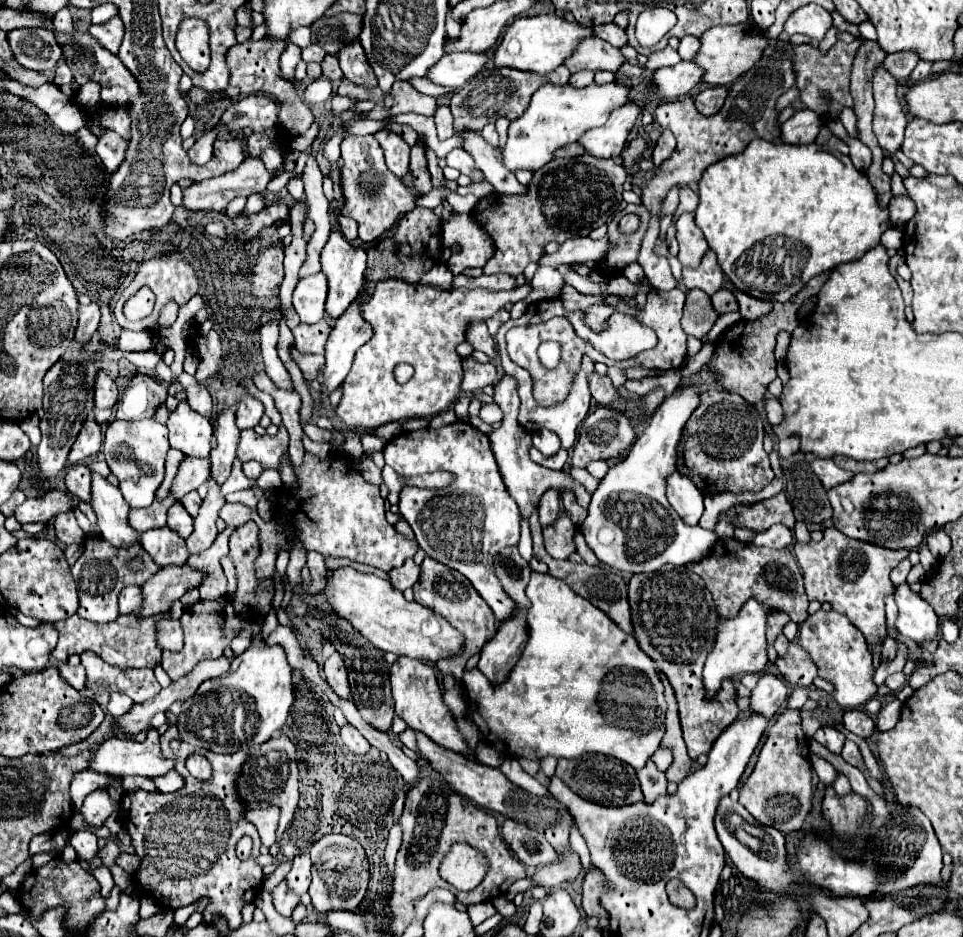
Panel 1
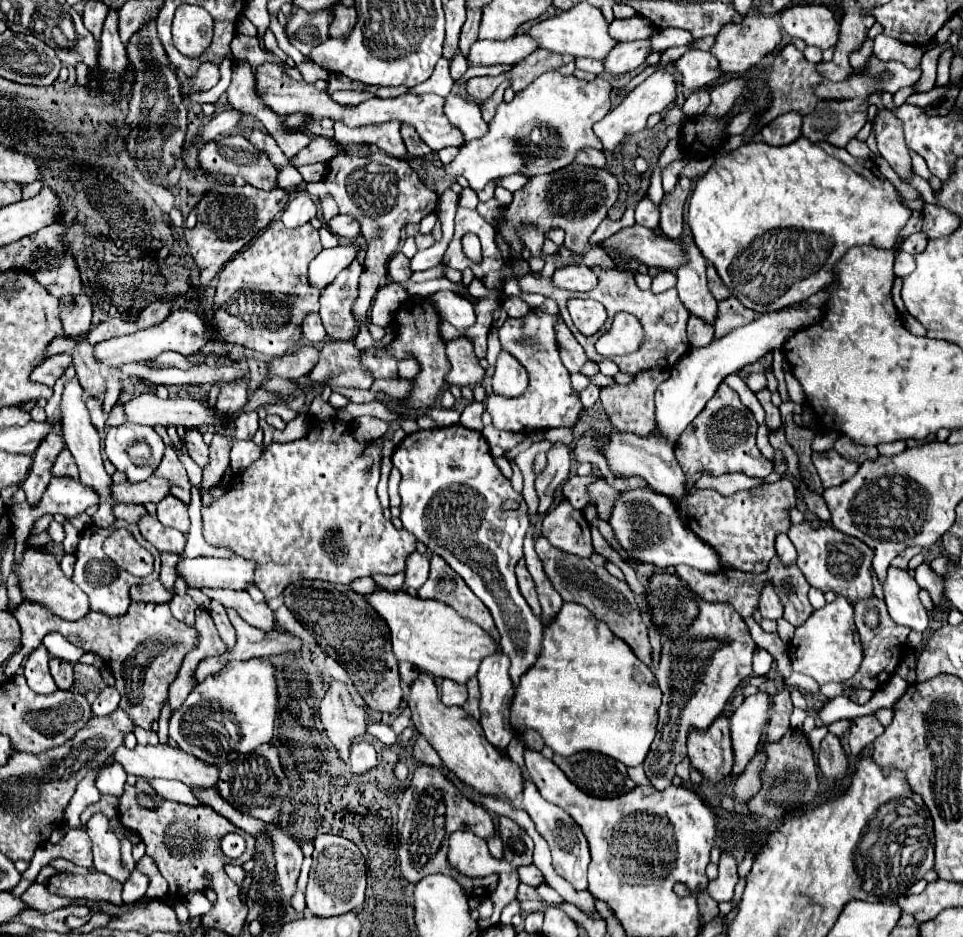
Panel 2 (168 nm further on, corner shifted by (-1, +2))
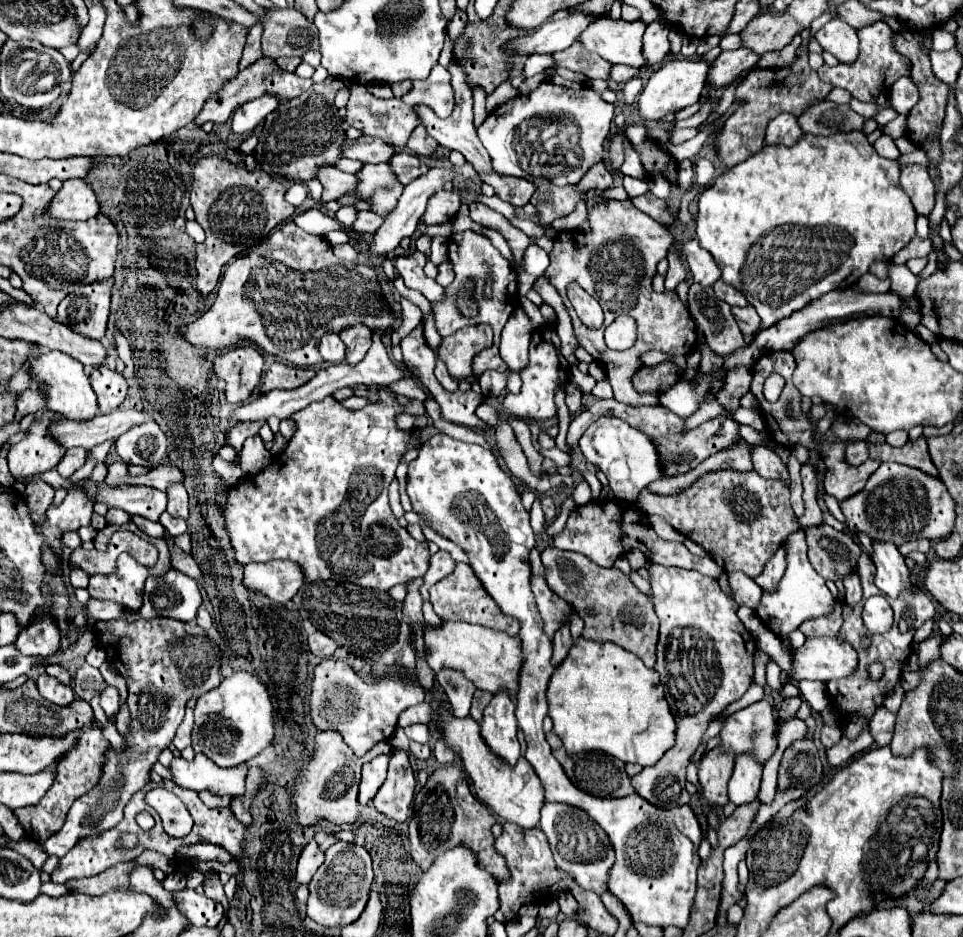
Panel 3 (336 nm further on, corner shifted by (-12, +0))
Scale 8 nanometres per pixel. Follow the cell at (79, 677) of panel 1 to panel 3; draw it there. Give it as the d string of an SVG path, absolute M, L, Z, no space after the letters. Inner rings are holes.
M51 664L51 666L47 666L47 668L45 668L45 672L47 672L49 676L53 676L55 680L63 682L63 684L71 684L71 674L69 674L69 672L67 672L63 666Z

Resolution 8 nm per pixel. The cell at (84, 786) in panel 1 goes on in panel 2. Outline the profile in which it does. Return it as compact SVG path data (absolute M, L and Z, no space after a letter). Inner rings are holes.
M120 764L100 766L94 784L100 790L100 794L120 798L124 792L124 784L126 784L126 772L124 768L120 768Z

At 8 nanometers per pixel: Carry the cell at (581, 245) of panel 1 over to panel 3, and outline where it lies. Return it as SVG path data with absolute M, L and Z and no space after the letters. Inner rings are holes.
M697 240L685 242L681 252L687 258L687 266L689 266L689 270L693 274L693 280L697 284L709 288L721 278L719 266L715 266L715 260L711 258L711 254L707 254L707 250L703 250Z

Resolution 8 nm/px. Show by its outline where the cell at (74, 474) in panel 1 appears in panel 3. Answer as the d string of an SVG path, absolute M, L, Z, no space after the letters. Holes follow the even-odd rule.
M71 448L71 450L67 450L65 458L57 464L57 472L63 478L71 476L77 468L81 468L85 464L85 456L87 456L87 450L83 450L83 448Z

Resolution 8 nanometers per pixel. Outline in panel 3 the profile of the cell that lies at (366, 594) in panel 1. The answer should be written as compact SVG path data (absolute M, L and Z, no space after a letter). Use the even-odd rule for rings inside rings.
M445 622L441 628L425 628L425 644L429 648L427 662L433 672L439 672L443 668L461 670L471 682L475 682L479 690L487 690L491 694L507 692L511 698L517 696L519 672L523 664L521 642L517 636L509 636L499 630L469 622Z

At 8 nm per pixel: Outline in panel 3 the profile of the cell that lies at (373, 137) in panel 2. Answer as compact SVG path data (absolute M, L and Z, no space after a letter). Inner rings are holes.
M351 84L349 92L351 92L351 96L347 102L345 122L353 128L363 130L363 134L367 134L367 136L379 136L397 148L403 148L407 144L411 132L421 124L421 118L419 118L419 114L415 114L415 108L401 102L401 98L391 98L391 100L375 98L373 94L367 92L367 88L363 84Z

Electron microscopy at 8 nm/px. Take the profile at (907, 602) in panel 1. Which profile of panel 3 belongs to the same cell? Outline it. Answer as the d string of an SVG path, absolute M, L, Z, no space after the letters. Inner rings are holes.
M875 542L873 544L873 562L877 566L875 574L875 586L881 588L885 596L897 598L901 592L909 590L913 584L909 580L909 568L905 566L905 558L897 550L897 546L891 546L891 542Z

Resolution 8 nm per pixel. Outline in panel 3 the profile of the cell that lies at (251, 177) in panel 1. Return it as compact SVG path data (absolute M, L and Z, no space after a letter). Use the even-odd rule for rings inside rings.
M363 136L359 140L347 140L343 146L343 156L361 160L363 164L381 164L389 162L395 154L395 146L383 142L381 138Z

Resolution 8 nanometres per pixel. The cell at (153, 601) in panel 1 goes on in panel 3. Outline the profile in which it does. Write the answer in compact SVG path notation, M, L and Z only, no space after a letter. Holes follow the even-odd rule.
M273 560L267 564L245 564L243 566L243 586L249 590L259 590L275 602L289 602L303 586L303 570L291 560Z

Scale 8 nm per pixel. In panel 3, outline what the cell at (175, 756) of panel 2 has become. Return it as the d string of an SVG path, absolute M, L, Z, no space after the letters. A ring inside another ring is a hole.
M195 754L191 762L187 762L185 758L175 758L171 764L177 786L195 792L209 790L211 794L219 796L243 796L247 770L247 764L241 764L237 768L221 768L205 754Z

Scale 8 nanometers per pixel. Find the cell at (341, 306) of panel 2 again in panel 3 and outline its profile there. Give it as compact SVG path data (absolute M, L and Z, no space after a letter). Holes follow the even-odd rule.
M355 324L347 330L343 330L339 336L347 346L345 362L349 366L355 366L357 362L361 362L363 356L367 354L367 350L369 350L369 346L371 346L371 330L363 324Z

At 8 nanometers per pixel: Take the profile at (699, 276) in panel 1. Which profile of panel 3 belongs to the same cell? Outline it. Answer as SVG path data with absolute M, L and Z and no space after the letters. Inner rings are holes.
M717 280L715 282L715 286L713 286L713 292L715 292L715 296L719 298L719 300L723 300L723 302L727 302L729 306L747 306L749 302L747 302L747 298L739 292L739 290L735 290L733 286L729 286L729 284L725 284L723 280Z

